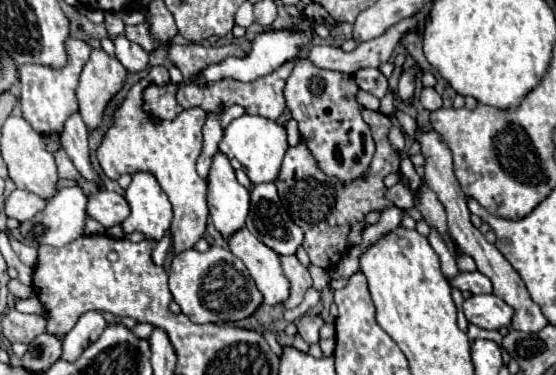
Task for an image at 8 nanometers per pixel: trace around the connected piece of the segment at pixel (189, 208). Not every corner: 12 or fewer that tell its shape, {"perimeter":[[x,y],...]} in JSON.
{"perimeter":[[132,86],[98,148],[104,174],[152,172],[174,208],[174,254],[206,232],[206,182],[196,172],[206,112],[172,120],[142,110]]}

